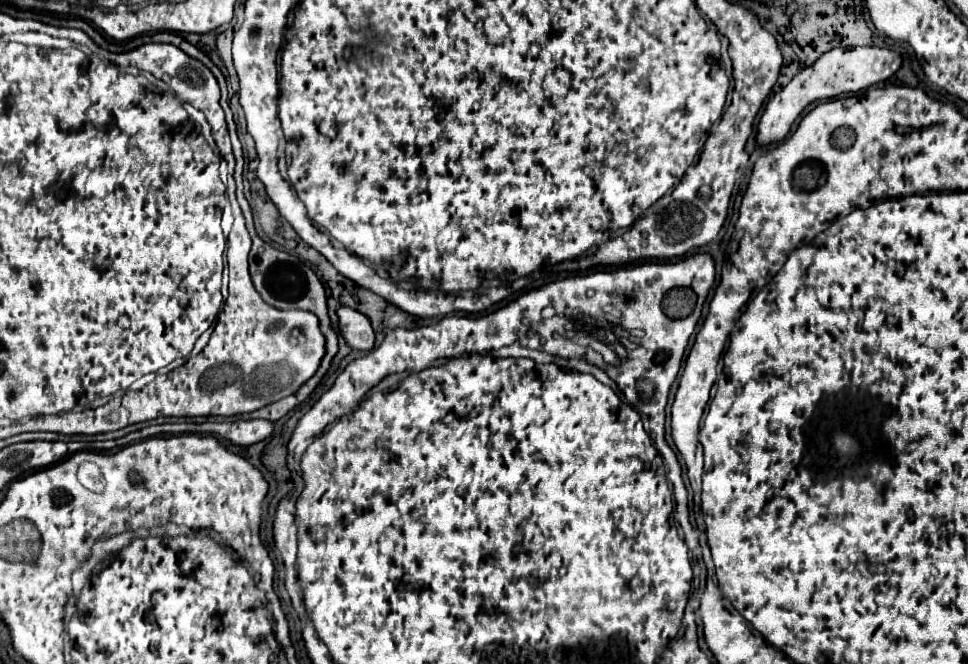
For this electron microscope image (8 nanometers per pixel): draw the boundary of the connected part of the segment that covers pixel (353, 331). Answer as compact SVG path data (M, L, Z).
M349 306L337 308L339 332L345 342L355 350L371 350L375 342L375 334L369 318L365 314L357 314L357 310L349 310Z

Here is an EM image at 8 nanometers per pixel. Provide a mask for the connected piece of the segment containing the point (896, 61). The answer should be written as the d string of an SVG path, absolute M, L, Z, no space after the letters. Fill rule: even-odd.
M833 48L827 54L823 54L813 66L801 70L787 86L783 86L765 106L759 126L757 126L757 146L767 146L773 142L781 142L789 132L793 122L799 118L799 114L805 110L807 104L821 100L821 98L835 98L845 92L859 92L863 88L869 88L881 80L887 80L897 72L901 66L901 56L885 50L885 48Z

